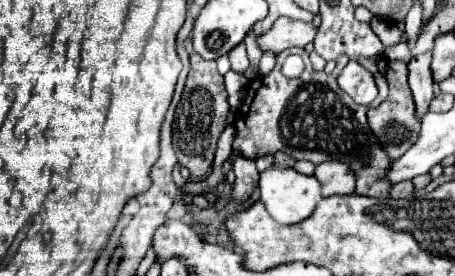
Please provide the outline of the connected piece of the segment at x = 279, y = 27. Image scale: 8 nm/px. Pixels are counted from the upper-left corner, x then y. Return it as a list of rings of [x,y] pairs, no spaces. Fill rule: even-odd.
[[[278,18],[264,36],[258,36],[258,46],[262,50],[272,50],[274,54],[278,54],[292,46],[306,46],[314,40],[316,30],[318,28],[312,22]]]

